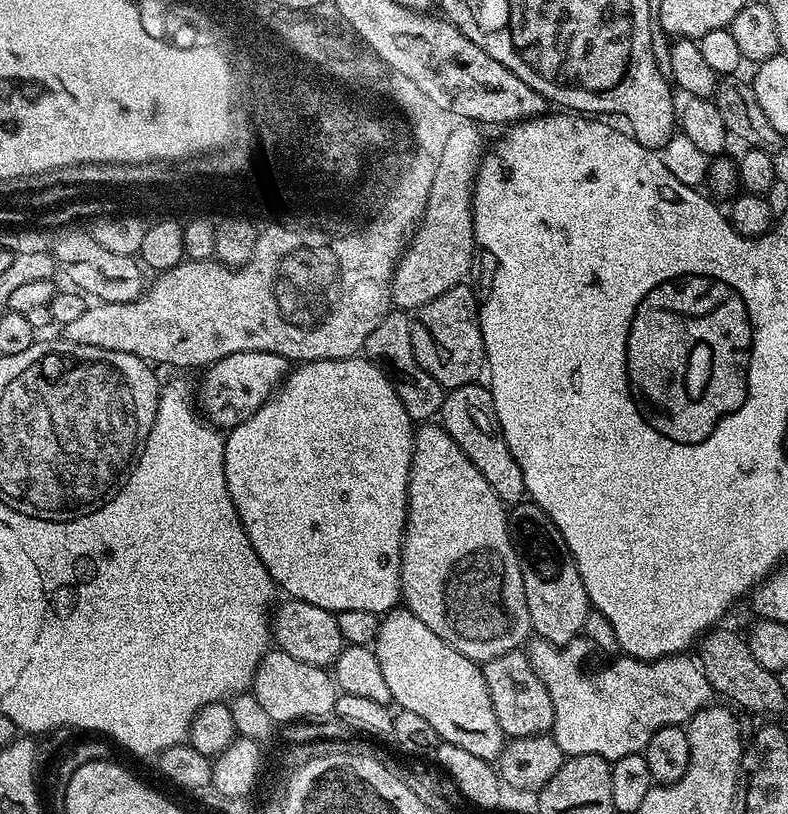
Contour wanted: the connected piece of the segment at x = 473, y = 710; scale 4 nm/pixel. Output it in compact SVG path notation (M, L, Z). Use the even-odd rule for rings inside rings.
M404 606L383 613L374 651L397 709L426 718L445 744L462 746L462 750L489 762L499 757L506 737L498 726L498 718L494 718L490 690L486 690L486 678L477 661L466 658L438 638L422 618Z

